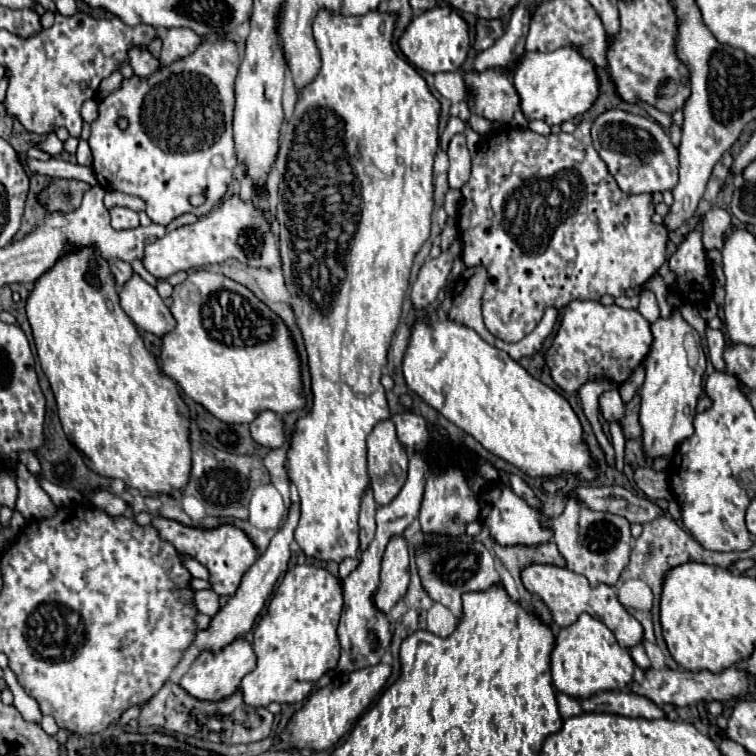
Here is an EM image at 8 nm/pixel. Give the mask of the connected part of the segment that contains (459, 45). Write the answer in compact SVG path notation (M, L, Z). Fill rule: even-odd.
M434 7L412 19L410 27L404 31L398 45L402 53L408 57L408 61L422 71L428 73L456 71L468 59L468 51L470 51L468 23L458 15L458 11L452 11L448 7Z

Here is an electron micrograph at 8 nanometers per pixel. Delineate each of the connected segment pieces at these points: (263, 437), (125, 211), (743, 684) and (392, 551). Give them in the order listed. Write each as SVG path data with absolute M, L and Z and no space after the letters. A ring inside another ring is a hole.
M262 411L252 423L250 423L250 433L254 437L254 441L258 441L264 447L276 449L282 447L286 441L284 435L284 421L274 415L272 411Z
M112 207L110 209L110 217L112 217L112 227L122 231L122 229L134 229L138 227L138 213L128 209L128 207Z
M728 667L720 673L712 673L712 671L686 671L686 669L646 669L644 673L644 681L642 683L632 683L630 691L636 695L642 695L650 701L654 701L656 705L660 703L672 703L678 707L686 707L686 705L696 705L698 701L730 701L734 697L740 697L748 691L752 691L754 685L750 683L746 671L738 669L738 667Z
M394 535L384 551L382 571L380 571L380 587L374 595L374 603L380 611L388 613L394 603L406 593L410 583L410 555L408 545L402 535Z

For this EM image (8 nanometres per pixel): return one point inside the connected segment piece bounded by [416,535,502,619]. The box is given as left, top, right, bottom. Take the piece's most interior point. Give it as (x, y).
(448, 571)

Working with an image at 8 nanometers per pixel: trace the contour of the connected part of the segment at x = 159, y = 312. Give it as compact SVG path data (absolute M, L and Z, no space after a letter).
M136 273L124 285L124 291L120 293L120 303L138 329L148 331L160 339L168 335L172 327L176 327L176 319L172 319L172 313L164 305L158 291Z

